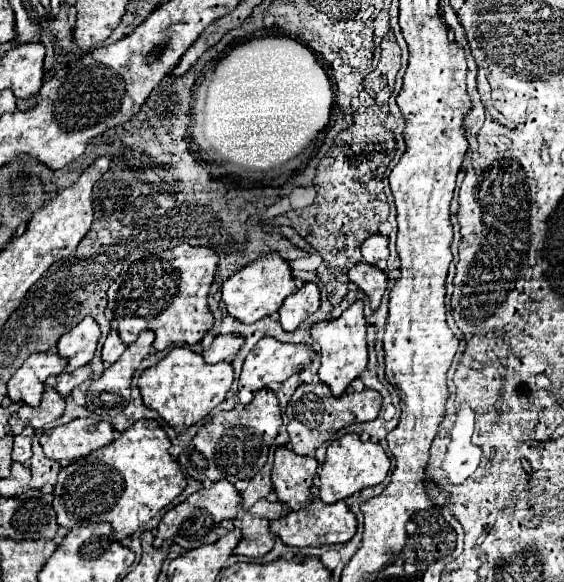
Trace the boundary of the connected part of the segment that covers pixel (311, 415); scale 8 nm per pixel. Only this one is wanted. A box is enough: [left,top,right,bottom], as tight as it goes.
[286,384,382,456]

